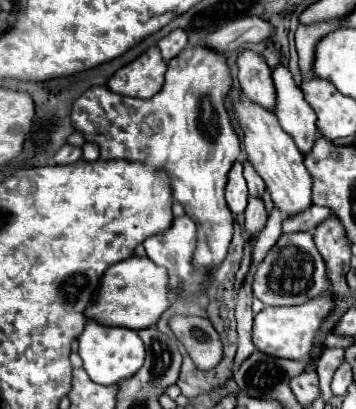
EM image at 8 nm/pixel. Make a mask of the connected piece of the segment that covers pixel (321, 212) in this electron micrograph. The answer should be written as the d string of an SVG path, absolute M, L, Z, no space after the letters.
M312 205L310 209L294 215L294 217L286 217L284 225L282 225L282 233L292 233L292 231L312 231L316 229L322 221L326 221L332 215L332 209L328 207L320 207L320 205Z

